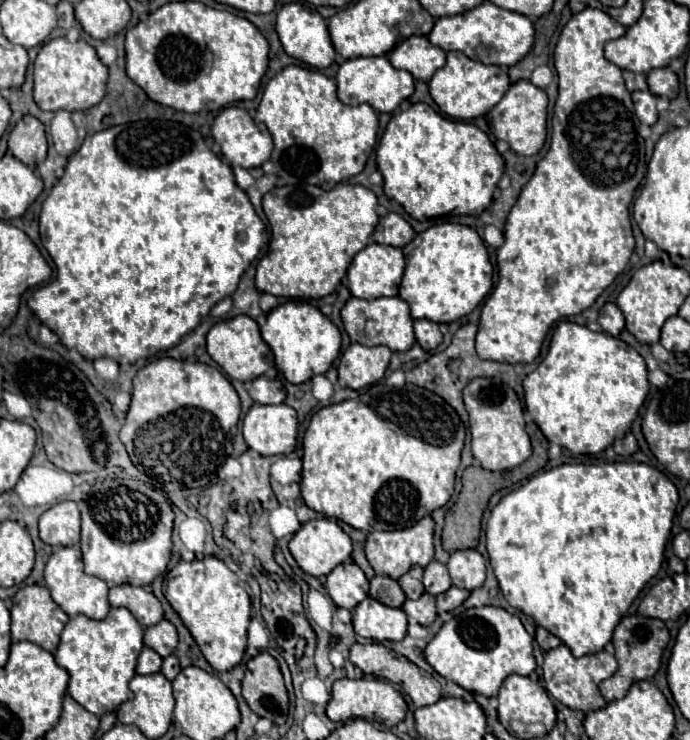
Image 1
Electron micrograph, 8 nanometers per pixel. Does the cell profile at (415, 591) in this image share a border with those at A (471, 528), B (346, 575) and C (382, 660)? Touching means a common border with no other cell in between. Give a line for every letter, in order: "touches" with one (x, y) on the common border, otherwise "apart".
A: apart
B: apart
C: apart

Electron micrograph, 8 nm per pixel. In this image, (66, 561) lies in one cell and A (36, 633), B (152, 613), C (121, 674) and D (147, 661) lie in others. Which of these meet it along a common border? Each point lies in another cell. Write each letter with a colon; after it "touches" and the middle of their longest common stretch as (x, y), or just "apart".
A: touches (55, 601)
B: touches (108, 597)
C: touches (90, 617)
D: apart

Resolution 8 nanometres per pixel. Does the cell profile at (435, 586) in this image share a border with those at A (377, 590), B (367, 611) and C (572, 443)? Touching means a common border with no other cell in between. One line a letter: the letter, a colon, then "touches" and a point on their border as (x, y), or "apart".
A: apart
B: apart
C: apart

